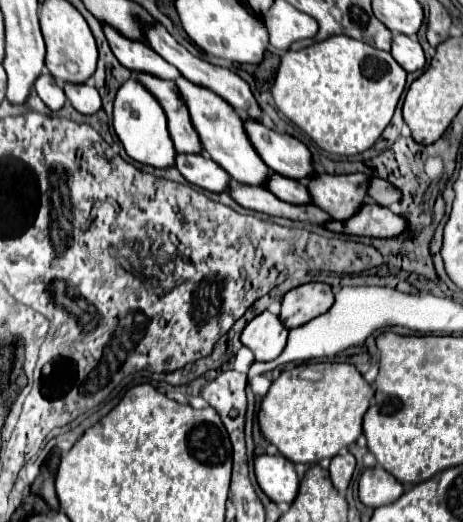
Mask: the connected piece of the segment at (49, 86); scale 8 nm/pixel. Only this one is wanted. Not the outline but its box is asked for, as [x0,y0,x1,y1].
[33,73,65,111]

